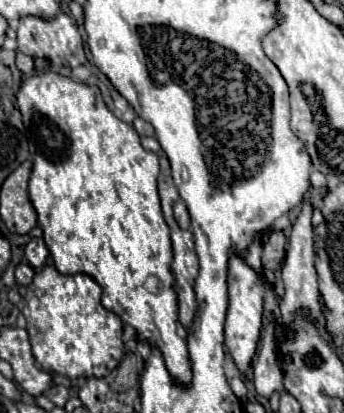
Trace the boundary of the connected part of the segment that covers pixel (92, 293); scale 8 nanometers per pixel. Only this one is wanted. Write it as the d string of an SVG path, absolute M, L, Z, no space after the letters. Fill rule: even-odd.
M45 267L41 273L33 277L31 285L27 287L21 311L27 319L27 333L29 333L35 361L45 371L53 371L69 379L105 377L119 365L119 359L123 355L123 339L121 339L123 323L115 313L107 311L101 305L101 287L89 275L83 273L63 275L55 267Z

